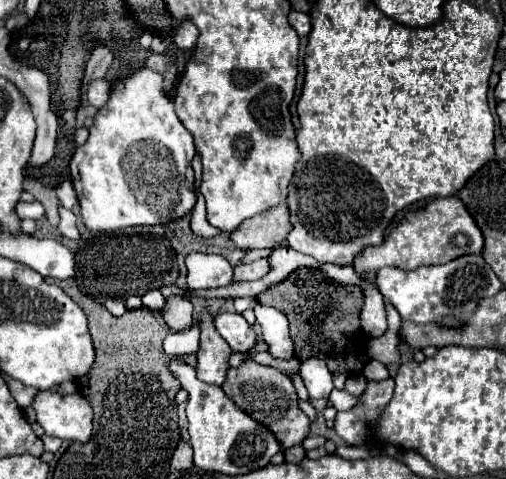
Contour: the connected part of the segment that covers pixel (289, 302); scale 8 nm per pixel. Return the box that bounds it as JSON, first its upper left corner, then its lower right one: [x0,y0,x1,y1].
[258,269,364,375]

